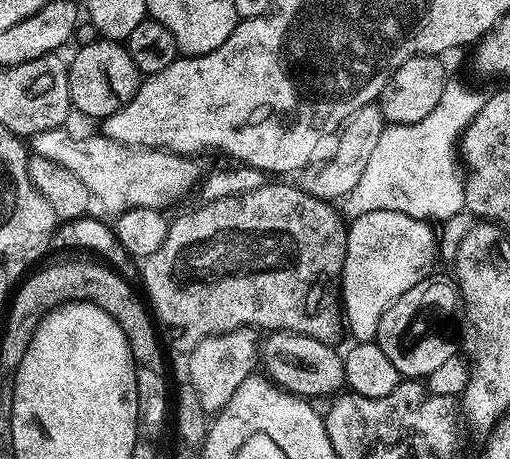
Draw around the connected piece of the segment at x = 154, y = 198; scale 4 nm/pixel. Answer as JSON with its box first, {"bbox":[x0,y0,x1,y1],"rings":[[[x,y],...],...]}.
{"bbox":[31,129,196,213],"rings":[[[46,129],[31,136],[31,154],[41,155],[49,161],[66,165],[90,189],[93,200],[108,211],[121,213],[136,207],[167,209],[176,203],[196,183],[195,158],[175,151],[164,151],[155,147],[132,147],[119,143],[103,133],[84,135],[75,139],[64,129]]]}

